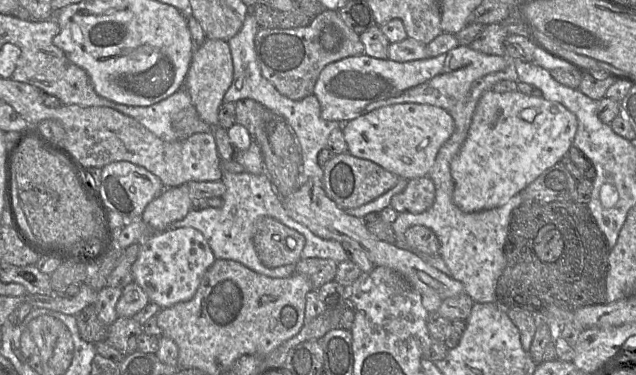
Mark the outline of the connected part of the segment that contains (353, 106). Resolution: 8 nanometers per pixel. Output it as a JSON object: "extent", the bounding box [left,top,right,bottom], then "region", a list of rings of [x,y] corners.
{"extent":[313,45,509,125],"region":[[[458,45],[436,57],[407,62],[363,54],[328,64],[321,71],[313,94],[320,103],[321,117],[324,120],[339,121],[341,125],[396,103],[430,104],[450,111],[466,99],[475,81],[487,74],[504,70],[509,61],[507,56],[485,54],[464,45]]]}

